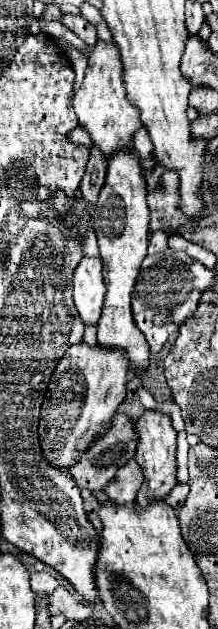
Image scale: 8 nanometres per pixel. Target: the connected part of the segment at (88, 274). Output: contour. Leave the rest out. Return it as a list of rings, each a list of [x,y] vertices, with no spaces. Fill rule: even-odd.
[[[101,257],[81,259],[73,275],[73,299],[83,323],[97,323],[105,299]]]

